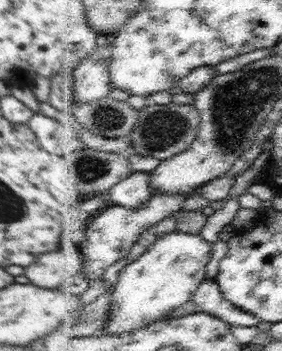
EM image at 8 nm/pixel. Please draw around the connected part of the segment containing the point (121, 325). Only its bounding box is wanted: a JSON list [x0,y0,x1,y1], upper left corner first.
[105,232,214,334]

